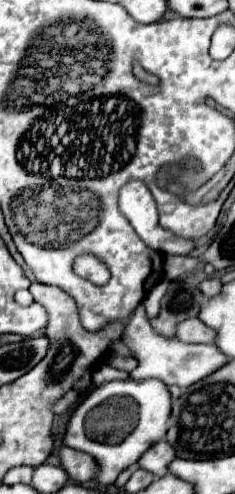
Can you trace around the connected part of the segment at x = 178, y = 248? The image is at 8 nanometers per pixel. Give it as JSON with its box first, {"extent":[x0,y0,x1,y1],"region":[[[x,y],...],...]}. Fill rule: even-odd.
{"extent":[119,181,195,255],"region":[[[130,181],[121,188],[119,209],[129,219],[137,235],[161,254],[186,255],[195,249],[193,241],[177,237],[167,229],[161,229],[158,211],[155,211],[155,201],[143,182]]]}

